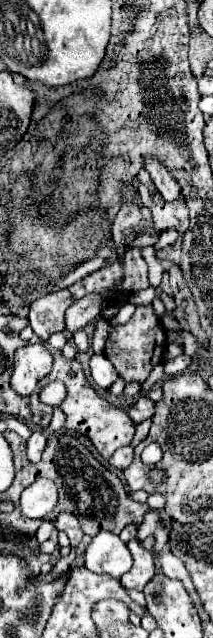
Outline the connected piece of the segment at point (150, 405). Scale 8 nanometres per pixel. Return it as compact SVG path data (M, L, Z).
M141 396L133 406L127 408L127 412L129 412L131 420L139 424L143 420L149 420L155 414L155 402L151 398L147 398L147 396Z

